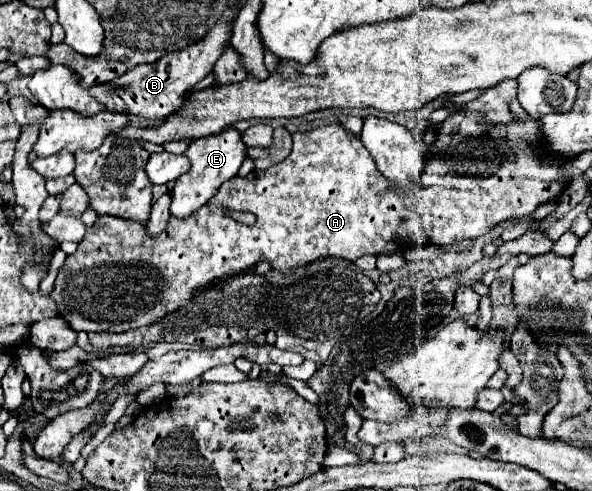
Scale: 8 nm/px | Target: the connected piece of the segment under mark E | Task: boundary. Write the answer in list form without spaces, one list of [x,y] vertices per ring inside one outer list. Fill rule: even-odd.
[[[227,129],[219,135],[191,141],[191,145],[185,151],[185,157],[189,159],[191,167],[185,175],[181,175],[175,181],[175,187],[171,191],[171,215],[179,217],[179,219],[193,215],[199,207],[203,207],[219,191],[219,185],[223,185],[223,181],[237,175],[243,159],[247,157],[247,147],[241,141],[239,131]]]

